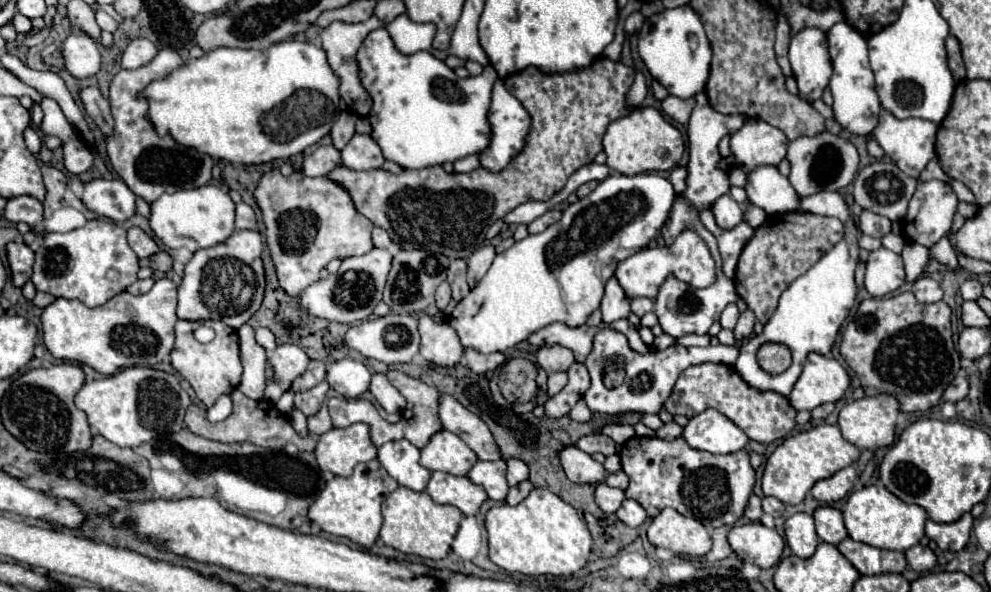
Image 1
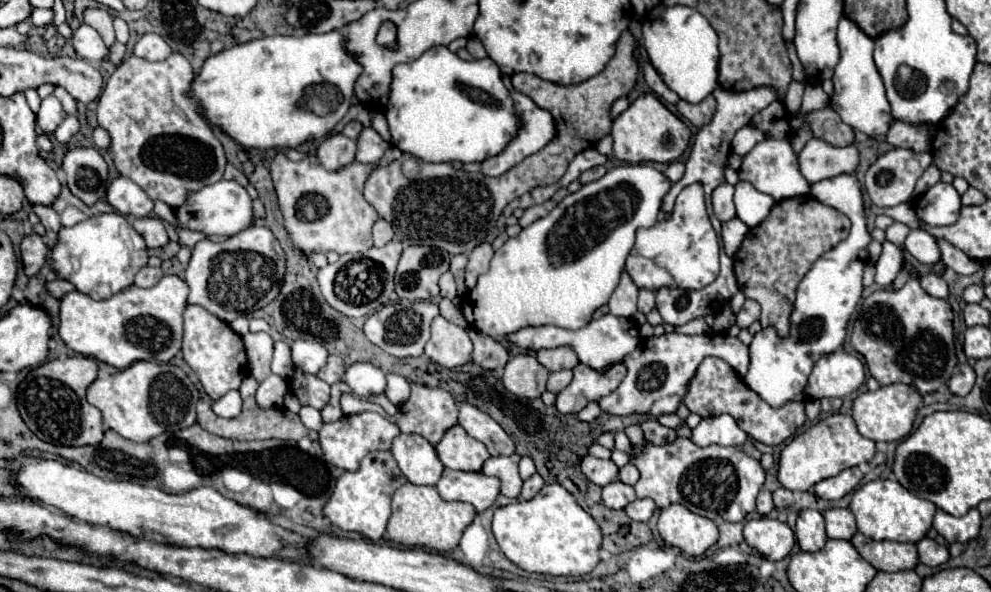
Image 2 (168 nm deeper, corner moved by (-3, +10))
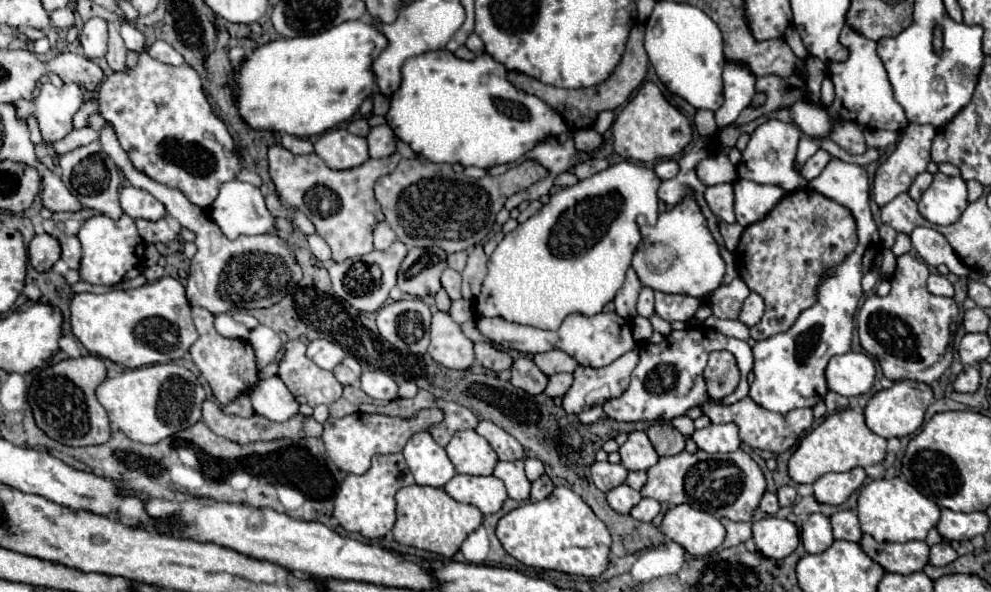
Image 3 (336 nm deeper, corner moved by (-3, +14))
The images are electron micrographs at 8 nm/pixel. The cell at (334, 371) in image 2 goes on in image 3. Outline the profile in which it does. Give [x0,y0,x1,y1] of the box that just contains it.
[333,355,363,385]

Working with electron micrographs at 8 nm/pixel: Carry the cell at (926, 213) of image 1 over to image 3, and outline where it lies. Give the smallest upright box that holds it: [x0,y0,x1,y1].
[919,171,967,225]

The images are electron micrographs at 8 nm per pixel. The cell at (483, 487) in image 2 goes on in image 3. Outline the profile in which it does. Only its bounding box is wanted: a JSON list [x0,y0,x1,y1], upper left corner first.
[443,473,507,515]

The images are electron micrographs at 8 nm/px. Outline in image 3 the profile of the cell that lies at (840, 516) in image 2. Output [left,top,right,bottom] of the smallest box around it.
[831,511,861,541]

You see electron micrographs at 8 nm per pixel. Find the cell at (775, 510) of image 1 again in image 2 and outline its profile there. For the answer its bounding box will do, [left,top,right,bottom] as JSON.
[773,487,793,509]

